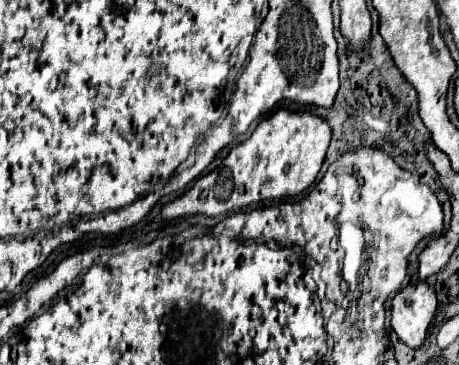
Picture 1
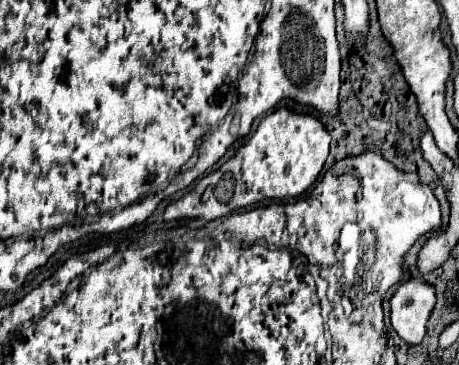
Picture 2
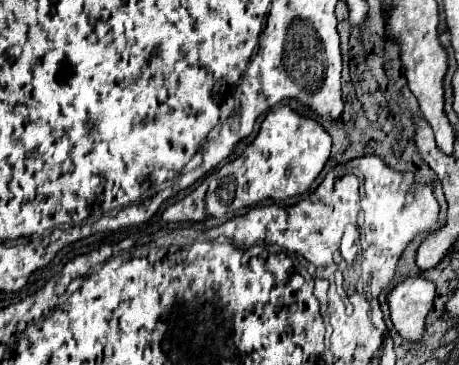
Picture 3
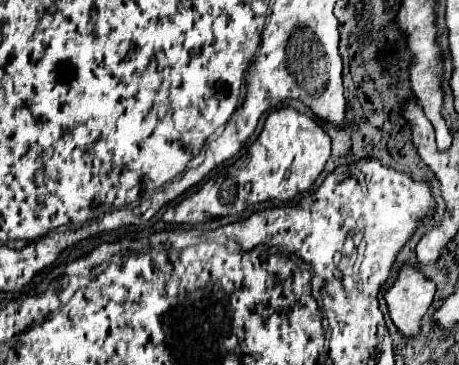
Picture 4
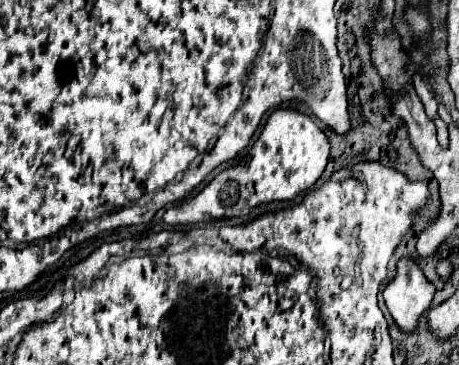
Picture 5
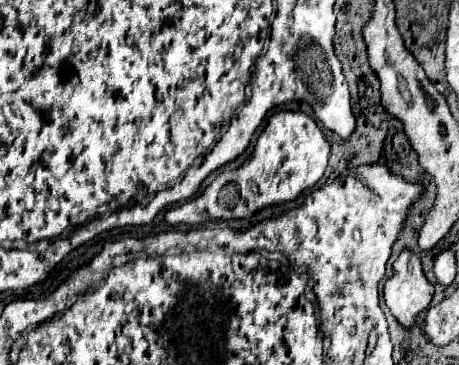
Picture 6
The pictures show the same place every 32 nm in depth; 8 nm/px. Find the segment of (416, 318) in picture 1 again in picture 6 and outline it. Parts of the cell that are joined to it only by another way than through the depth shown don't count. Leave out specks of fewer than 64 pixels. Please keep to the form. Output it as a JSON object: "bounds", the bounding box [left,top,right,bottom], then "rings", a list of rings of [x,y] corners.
{"bounds":[384,248,434,326],"rings":[[[404,248],[394,262],[394,274],[384,284],[386,306],[400,324],[412,326],[416,316],[430,306],[432,296],[434,286],[422,272],[420,254]]]}

